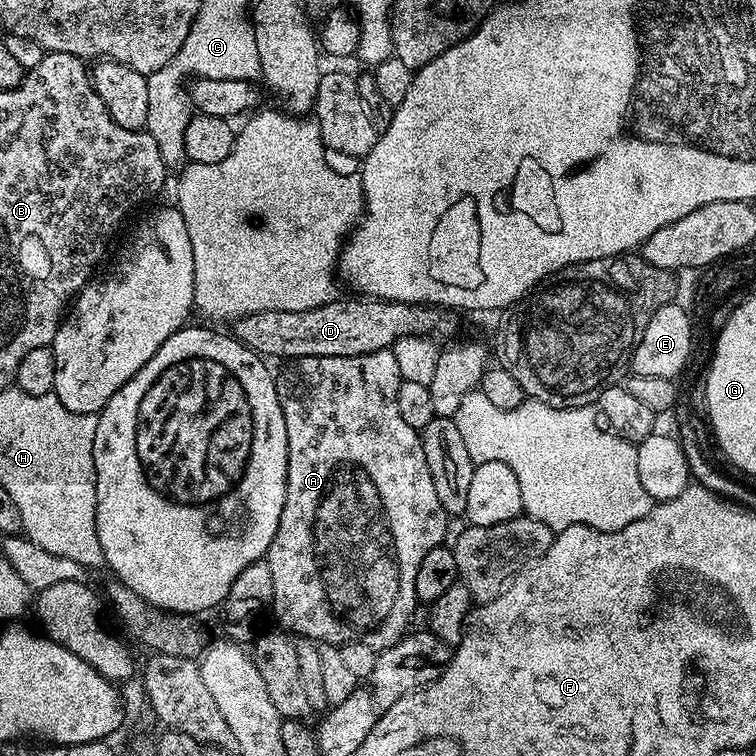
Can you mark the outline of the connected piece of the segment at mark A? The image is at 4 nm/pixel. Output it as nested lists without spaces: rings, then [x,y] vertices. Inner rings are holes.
[[[391,348],[378,350],[374,354],[358,354],[350,358],[298,358],[283,365],[284,373],[276,376],[276,389],[286,418],[288,439],[288,477],[286,478],[286,502],[282,506],[282,518],[278,522],[278,534],[270,542],[266,557],[270,574],[274,577],[274,598],[271,615],[281,629],[300,638],[315,640],[320,644],[348,644],[351,640],[366,642],[366,646],[383,650],[394,646],[409,631],[412,611],[418,608],[414,578],[418,578],[418,566],[430,550],[445,543],[450,517],[438,502],[434,491],[434,478],[430,478],[430,466],[426,466],[426,450],[420,441],[421,433],[402,418],[398,408],[400,390],[400,363]]]

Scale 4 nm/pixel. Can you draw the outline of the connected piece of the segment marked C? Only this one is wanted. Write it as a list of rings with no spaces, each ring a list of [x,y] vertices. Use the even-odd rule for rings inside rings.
[[[196,17],[196,28],[190,26],[192,36],[186,34],[186,42],[182,42],[182,50],[174,54],[174,58],[166,66],[148,75],[149,84],[149,118],[146,131],[158,142],[158,150],[162,153],[165,169],[180,170],[185,167],[186,126],[192,121],[194,109],[186,91],[189,78],[206,80],[247,80],[256,82],[261,79],[258,62],[258,42],[252,44],[248,36],[240,36],[240,28],[236,24],[228,24],[228,20],[216,20],[216,24],[200,24]]]

